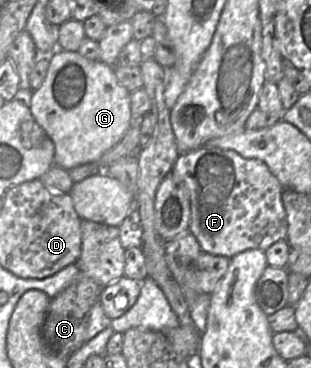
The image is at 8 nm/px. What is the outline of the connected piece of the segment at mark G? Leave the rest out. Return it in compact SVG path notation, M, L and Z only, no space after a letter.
M56 49L52 54L50 54L50 65L47 70L46 77L41 86L32 92L29 98L29 108L35 120L45 129L55 145L54 164L65 170L70 170L82 164L97 163L105 152L112 149L121 140L132 124L130 95L131 93L125 87L119 84L114 67L109 66L99 60L87 59L80 55L77 51L74 52Z

